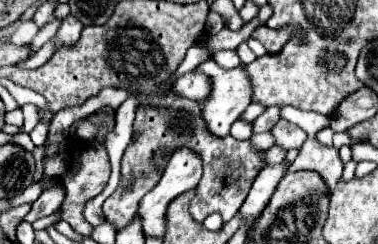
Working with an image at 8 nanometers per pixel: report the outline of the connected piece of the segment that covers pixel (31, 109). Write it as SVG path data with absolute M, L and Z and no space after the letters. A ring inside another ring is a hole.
M26 104L21 107L24 115L24 124L22 130L26 133L30 133L36 123L38 123L38 109L33 104Z

